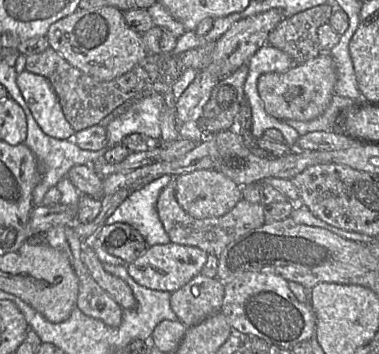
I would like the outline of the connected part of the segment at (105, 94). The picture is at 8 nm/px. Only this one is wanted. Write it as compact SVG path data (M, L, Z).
M50 46L41 53L26 57L25 70L44 76L51 83L66 120L75 132L99 124L123 104L129 104L158 82L164 55L147 54L132 70L110 81L97 81L68 63Z

